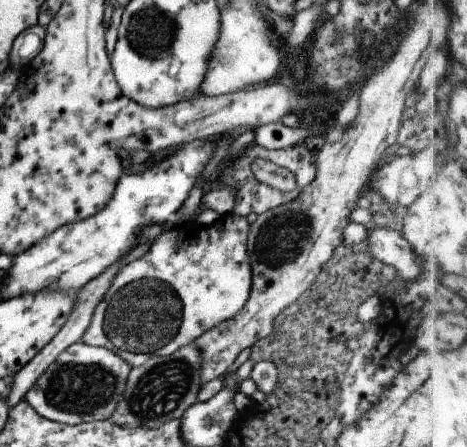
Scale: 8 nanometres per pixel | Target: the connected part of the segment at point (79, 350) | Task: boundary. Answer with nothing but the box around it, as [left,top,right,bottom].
[25,340,133,426]

